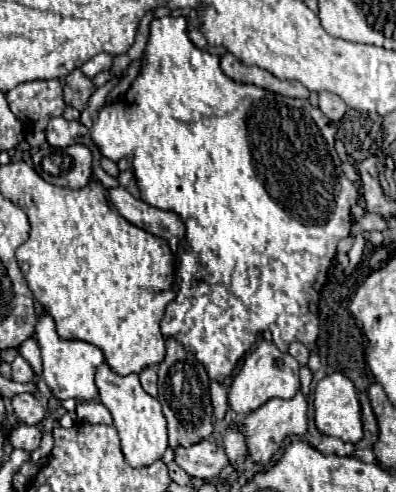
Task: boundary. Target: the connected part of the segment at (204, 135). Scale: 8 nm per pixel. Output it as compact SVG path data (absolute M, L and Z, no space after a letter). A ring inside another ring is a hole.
M163 16L155 18L151 22L151 34L149 42L143 52L141 70L133 84L129 86L125 98L121 102L113 102L105 106L97 122L91 126L91 138L109 160L117 162L121 160L121 154L125 158L131 158L133 162L133 174L137 180L137 186L141 190L141 198L157 208L169 208L181 216L181 220L187 226L185 234L185 248L179 254L177 264L177 298L167 304L165 316L161 320L161 332L163 336L173 336L179 340L185 350L193 352L197 360L207 368L209 378L217 382L225 382L235 364L255 346L255 340L265 332L271 330L273 342L281 352L287 352L291 342L303 342L309 346L317 340L319 334L319 318L317 318L317 302L319 302L319 284L325 282L329 268L335 264L335 252L341 238L349 236L351 230L351 206L359 200L359 192L353 182L347 180L347 176L341 170L341 160L335 152L335 124L317 108L311 106L309 100L299 98L285 98L279 94L273 94L269 90L257 88L253 84L241 84L231 80L223 74L219 66L219 56L213 56L205 50L199 50L187 36L187 18L185 16Z

